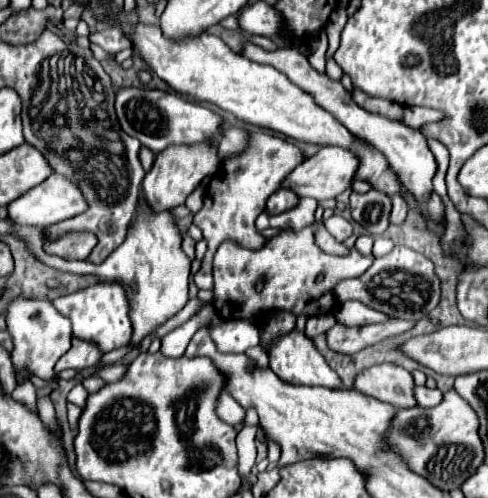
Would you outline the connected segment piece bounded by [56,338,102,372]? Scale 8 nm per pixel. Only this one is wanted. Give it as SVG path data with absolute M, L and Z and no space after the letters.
M72 338L72 348L58 360L56 372L64 370L64 368L84 370L84 368L96 366L100 358L102 358L102 352L96 346L90 346L90 342L82 342L78 338Z

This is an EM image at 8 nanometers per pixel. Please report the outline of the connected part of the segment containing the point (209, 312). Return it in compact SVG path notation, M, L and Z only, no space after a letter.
M206 304L198 314L194 314L188 322L184 322L182 326L178 326L176 330L172 330L170 334L166 334L162 338L162 348L160 352L166 354L168 358L180 358L188 346L188 342L192 340L192 336L202 328L206 326L214 316L214 306L212 304Z

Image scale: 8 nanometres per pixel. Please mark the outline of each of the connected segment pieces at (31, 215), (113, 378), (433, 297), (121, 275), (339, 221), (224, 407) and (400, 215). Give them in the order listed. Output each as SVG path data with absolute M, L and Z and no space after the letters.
M52 174L44 184L38 184L34 190L28 190L22 198L14 200L8 206L8 214L10 214L10 220L14 220L16 224L44 228L44 226L52 226L52 224L58 224L62 220L82 214L86 210L86 206L88 206L88 202L86 202L84 194L72 180L68 180L62 174Z
M113 364L100 368L97 371L97 376L105 380L106 383L113 383L120 380L127 372L128 365Z
M396 246L390 254L376 258L374 266L366 270L362 278L352 278L338 284L338 300L358 300L368 308L384 312L390 318L420 320L436 308L440 300L440 280L436 278L434 266L426 256L406 246Z
M150 212L136 216L126 240L92 272L94 276L116 282L124 288L130 304L130 320L134 334L130 346L140 346L146 336L152 336L166 320L176 316L188 302L190 258L180 250L180 232L172 212Z
M334 214L332 218L324 220L324 226L338 242L344 242L348 236L352 236L352 224L344 220L340 214Z
M224 392L224 394L220 396L220 400L218 400L218 416L220 416L224 422L236 426L236 424L242 424L242 422L244 422L246 412L244 412L244 408L230 396L230 392Z
M394 194L392 204L394 204L394 208L392 208L392 214L390 214L390 224L402 224L404 218L406 218L406 212L408 212L408 204L402 198L402 194Z

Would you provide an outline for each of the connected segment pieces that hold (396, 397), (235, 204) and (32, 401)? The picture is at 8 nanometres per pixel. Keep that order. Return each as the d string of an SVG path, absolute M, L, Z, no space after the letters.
M380 364L362 370L354 380L354 390L372 396L380 402L396 408L412 408L414 402L414 378L408 370L396 364Z
M258 132L258 134L250 134L250 146L240 156L236 156L220 166L220 170L212 178L210 186L206 188L202 210L194 216L194 224L202 230L204 240L208 242L208 252L201 261L200 270L194 274L196 284L190 280L190 298L196 298L198 288L200 290L214 288L212 262L220 242L230 238L230 240L238 240L240 244L248 244L248 248L252 248L252 250L264 245L267 239L256 232L254 220L266 208L266 200L270 198L272 192L276 192L280 188L282 180L304 160L306 160L306 156L298 146L294 146L282 138Z
M26 382L24 388L16 388L12 392L12 400L24 404L30 412L36 412L38 414L38 408L36 408L36 388L32 382Z

